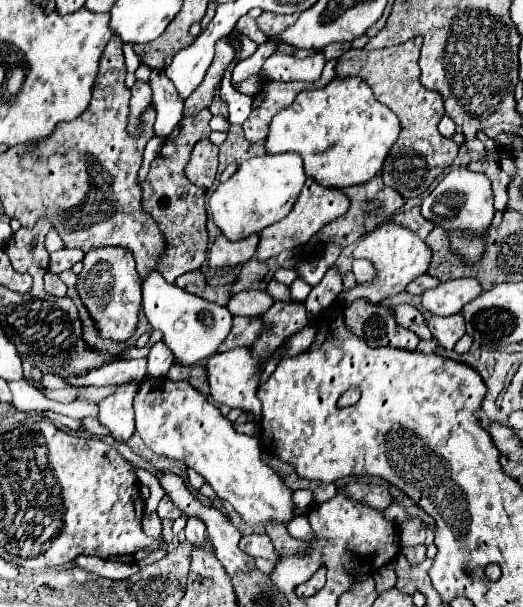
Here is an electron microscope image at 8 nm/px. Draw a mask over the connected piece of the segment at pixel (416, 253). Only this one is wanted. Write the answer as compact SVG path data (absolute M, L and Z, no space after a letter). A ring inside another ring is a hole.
M387 222L387 224L379 226L377 230L373 230L371 234L367 234L357 244L357 248L353 250L353 258L365 258L365 260L373 262L377 272L375 272L375 278L371 280L371 284L357 285L347 292L341 292L339 297L343 305L348 305L358 298L366 298L373 304L375 302L379 304L383 298L403 292L405 286L411 280L415 280L417 276L427 272L429 260L431 260L431 252L429 252L429 246L415 232L409 232L407 228L401 228L401 226L393 224L393 222Z

